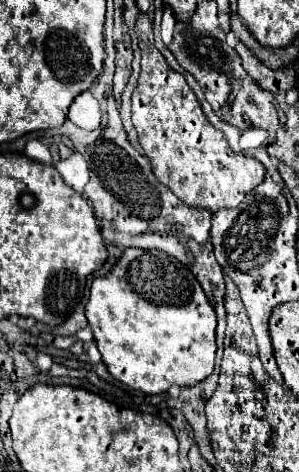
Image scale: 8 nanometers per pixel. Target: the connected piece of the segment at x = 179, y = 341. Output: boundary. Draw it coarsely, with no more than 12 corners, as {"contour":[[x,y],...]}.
{"contour":[[126,249],[86,319],[156,395],[214,369],[216,313],[164,251]]}

